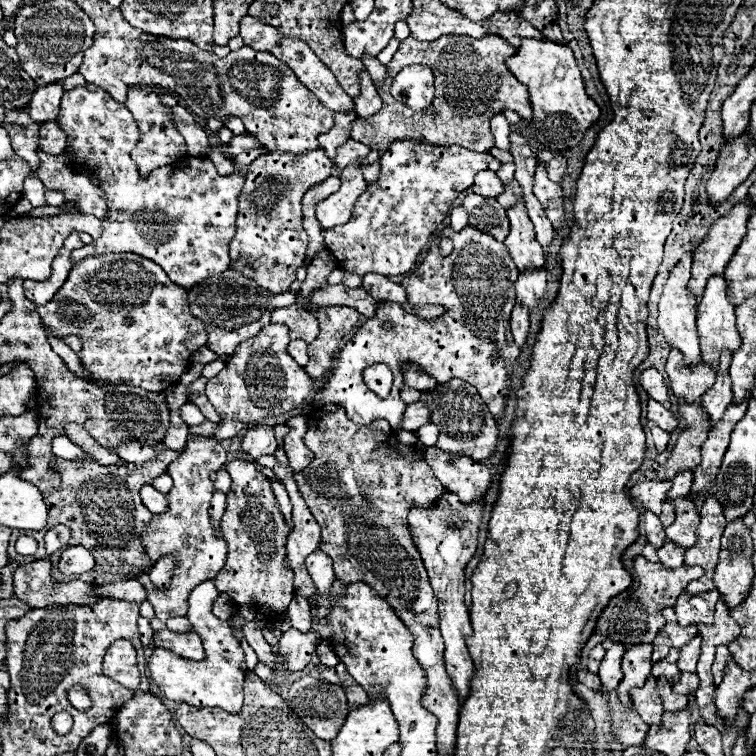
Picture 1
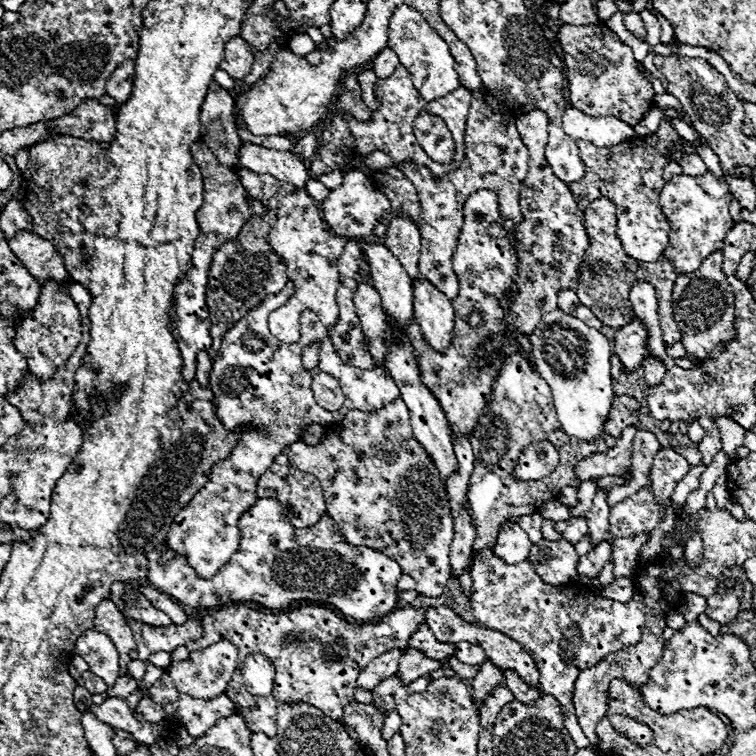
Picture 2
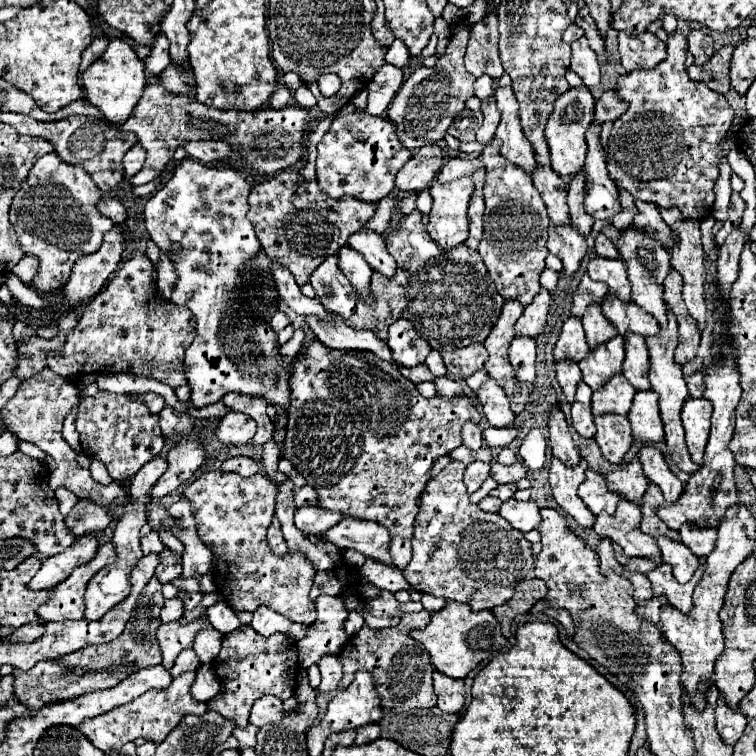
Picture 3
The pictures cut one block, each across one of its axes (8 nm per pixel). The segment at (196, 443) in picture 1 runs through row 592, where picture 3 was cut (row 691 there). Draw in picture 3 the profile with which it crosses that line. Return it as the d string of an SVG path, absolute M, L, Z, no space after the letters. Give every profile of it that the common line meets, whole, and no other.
M196 672L180 674L172 680L172 684L168 688L148 690L140 698L136 698L128 704L122 704L120 708L114 708L112 712L84 720L82 724L76 726L76 730L80 730L102 752L116 750L116 748L124 746L126 742L134 742L136 738L146 738L150 742L160 744L168 736L168 732L172 732L172 728L176 728L180 724L180 720L184 716L188 716L188 714L200 716L208 710L208 706L204 702L198 702L190 696L190 686L192 686L194 678L196 678Z

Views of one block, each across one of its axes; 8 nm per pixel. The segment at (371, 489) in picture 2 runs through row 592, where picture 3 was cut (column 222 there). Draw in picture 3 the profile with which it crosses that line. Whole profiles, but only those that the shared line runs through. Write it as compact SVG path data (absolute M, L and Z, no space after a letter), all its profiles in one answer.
M242 412L226 414L218 428L214 430L214 438L224 444L246 444L256 434L256 422Z

